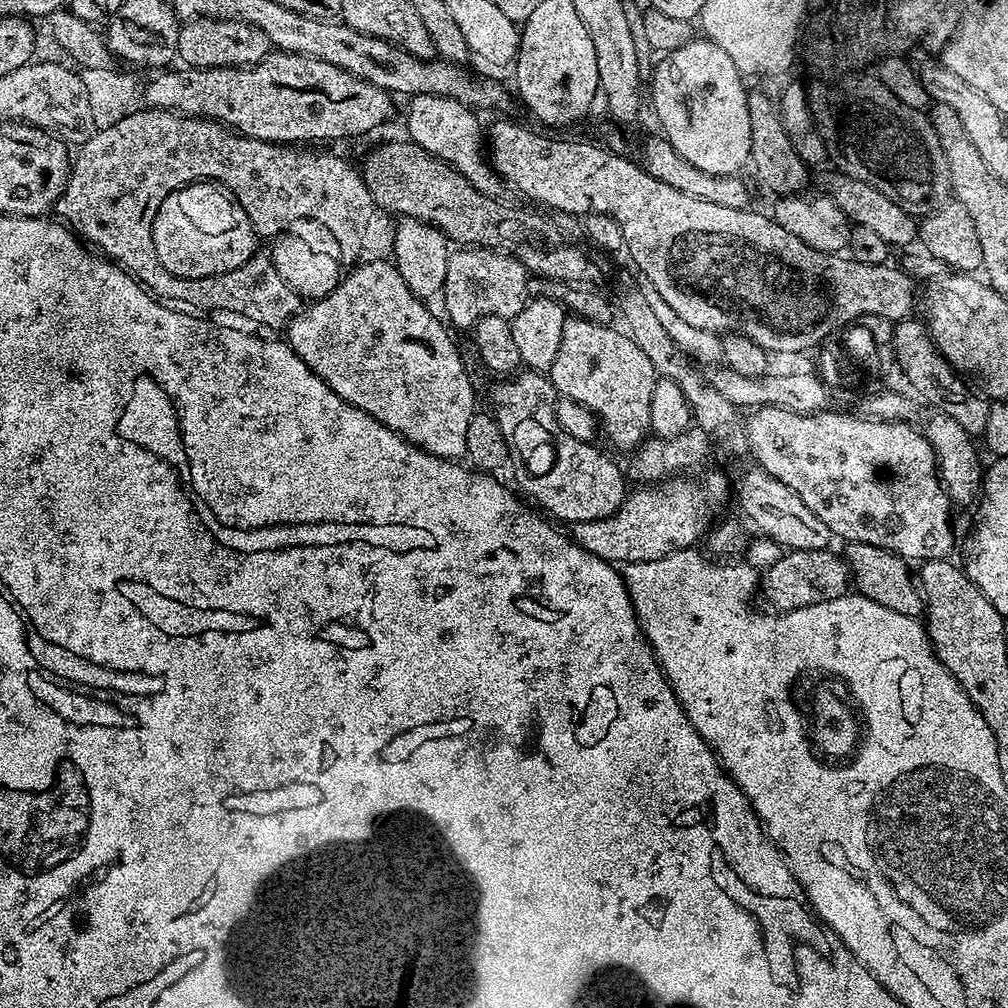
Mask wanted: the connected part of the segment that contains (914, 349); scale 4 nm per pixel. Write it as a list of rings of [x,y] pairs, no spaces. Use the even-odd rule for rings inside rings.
[[[905,318],[895,325],[896,343],[894,345],[894,360],[904,371],[908,384],[937,412],[944,412],[962,430],[966,430],[973,438],[983,437],[986,430],[986,420],[990,415],[990,403],[979,391],[970,387],[969,381],[961,376],[955,368],[949,364],[936,348],[932,337],[923,319]]]

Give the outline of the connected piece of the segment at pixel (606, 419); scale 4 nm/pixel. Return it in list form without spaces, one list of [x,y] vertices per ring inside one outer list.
[[[569,315],[564,321],[562,346],[558,346],[558,358],[554,358],[550,369],[552,387],[560,396],[582,402],[593,412],[602,425],[602,432],[609,436],[620,448],[635,450],[649,439],[652,427],[650,400],[654,398],[654,386],[658,379],[656,367],[647,354],[623,331],[607,328],[604,322],[585,320],[583,316]]]

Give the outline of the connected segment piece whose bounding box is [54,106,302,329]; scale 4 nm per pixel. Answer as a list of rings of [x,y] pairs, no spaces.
[[[151,106],[143,110],[145,112],[129,111],[113,125],[108,128],[97,127],[87,137],[89,140],[81,146],[77,156],[75,153],[72,160],[72,173],[68,175],[68,184],[54,205],[55,215],[61,221],[70,222],[71,227],[85,241],[94,245],[105,257],[111,258],[129,271],[145,287],[148,287],[153,295],[164,300],[178,298],[208,310],[234,312],[258,324],[281,329],[300,310],[302,300],[293,294],[288,296],[288,290],[282,288],[280,282],[276,282],[274,269],[267,259],[247,260],[243,266],[226,272],[224,280],[212,278],[210,282],[210,276],[183,280],[161,264],[154,248],[153,222],[154,214],[158,214],[158,206],[162,206],[164,199],[175,188],[192,182],[192,172],[216,172],[216,168],[224,168],[224,164],[228,164],[228,160],[224,160],[224,144],[232,144],[232,148],[236,148],[237,133],[225,130],[219,123],[208,118],[193,118],[175,110]]]

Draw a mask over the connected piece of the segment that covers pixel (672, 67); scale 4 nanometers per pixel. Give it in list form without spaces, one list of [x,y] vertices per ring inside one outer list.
[[[693,38],[659,57],[652,72],[652,108],[664,127],[663,135],[686,162],[698,166],[715,176],[731,176],[738,173],[750,157],[750,110],[748,109],[749,89],[744,88],[741,69],[736,67],[734,58],[712,40]]]

